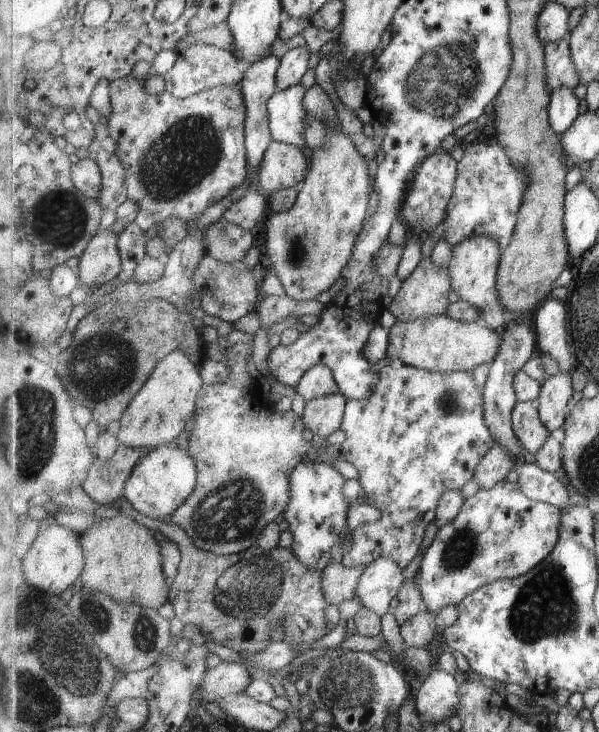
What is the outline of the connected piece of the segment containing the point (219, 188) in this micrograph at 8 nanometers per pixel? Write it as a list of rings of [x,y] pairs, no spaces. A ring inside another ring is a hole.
[[[129,75],[111,82],[109,94],[112,112],[106,118],[105,124],[108,134],[118,144],[115,152],[126,170],[129,199],[134,200],[140,210],[151,213],[156,224],[162,224],[169,217],[180,218],[191,224],[208,208],[226,199],[248,180],[244,123],[247,106],[241,85],[215,87],[180,99],[167,90],[152,95],[147,90],[146,77],[136,80]]]

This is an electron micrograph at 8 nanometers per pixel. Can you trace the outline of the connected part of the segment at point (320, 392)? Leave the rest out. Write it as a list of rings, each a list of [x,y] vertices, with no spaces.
[[[318,364],[304,374],[300,384],[296,386],[296,392],[306,402],[330,394],[337,394],[340,392],[340,388],[335,382],[334,374],[330,368]]]

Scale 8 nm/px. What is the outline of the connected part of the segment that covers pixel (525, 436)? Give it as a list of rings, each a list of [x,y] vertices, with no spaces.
[[[539,399],[518,402],[512,414],[516,435],[524,448],[533,455],[545,446],[551,436],[551,432],[540,419],[539,408]]]

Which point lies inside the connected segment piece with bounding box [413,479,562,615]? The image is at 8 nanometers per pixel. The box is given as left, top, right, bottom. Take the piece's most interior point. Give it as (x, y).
(500, 533)

